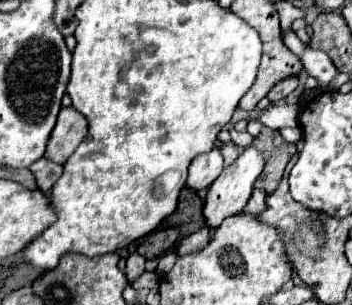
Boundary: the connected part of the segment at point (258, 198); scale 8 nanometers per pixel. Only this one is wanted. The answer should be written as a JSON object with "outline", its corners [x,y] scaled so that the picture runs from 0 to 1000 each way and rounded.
{"outline":[[[719,623],[719,643],[713,643],[707,669],[702,669],[702,689],[690,689],[690,702],[736,708],[753,689],[753,649],[759,649],[759,636],[747,623]]]}

